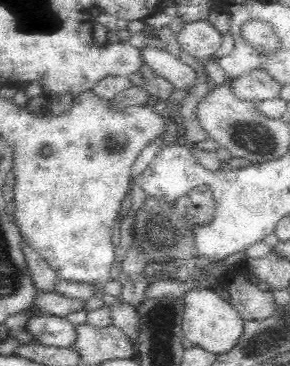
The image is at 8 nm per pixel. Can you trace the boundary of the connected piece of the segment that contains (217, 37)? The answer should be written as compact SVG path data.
M207 20L185 24L177 34L182 51L197 59L212 58L222 44L222 34Z

